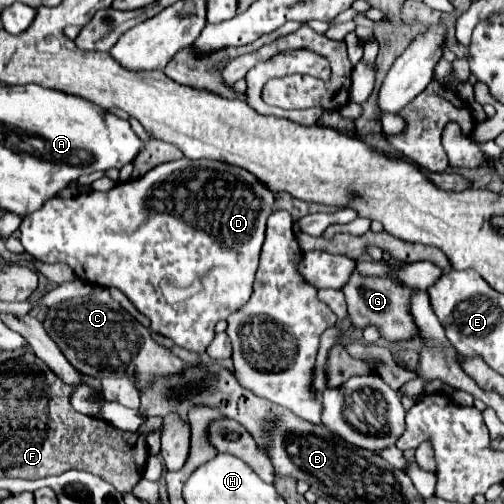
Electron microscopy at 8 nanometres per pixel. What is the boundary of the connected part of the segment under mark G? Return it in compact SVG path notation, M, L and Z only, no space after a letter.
M353 270L347 286L341 290L345 294L351 322L355 328L365 328L365 326L379 326L381 336L385 340L409 340L417 336L415 322L409 312L409 300L411 300L411 288L397 286L389 278L377 278L377 276L361 276L357 270Z

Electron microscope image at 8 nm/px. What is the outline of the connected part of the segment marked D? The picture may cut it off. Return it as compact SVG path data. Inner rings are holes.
M187 158L181 160L173 160L167 164L159 164L155 166L155 170L149 170L147 174L143 174L143 178L135 178L129 182L121 182L115 188L111 188L109 192L95 192L91 190L87 192L79 192L73 198L51 198L51 202L45 202L39 210L35 210L35 214L27 214L19 226L21 232L21 244L25 248L27 254L31 254L35 260L45 262L45 264L55 264L55 262L65 262L67 266L71 266L71 270L75 272L77 278L97 284L97 286L105 286L105 288L119 288L123 294L127 294L127 298L133 302L135 308L141 310L141 314L145 314L151 320L151 330L157 334L163 334L165 338L171 338L175 344L183 346L185 350L203 354L207 350L207 346L211 344L211 340L215 338L215 324L219 320L225 320L231 312L239 310L249 298L251 298L251 288L253 288L253 280L255 280L255 272L257 272L257 264L259 264L259 250L263 244L263 236L265 236L265 220L267 216L273 212L273 194L269 190L265 190L265 186L259 184L259 180L253 174L247 174L247 170L243 168L235 168L223 162L215 162L215 160L199 160L199 162L191 162Z

